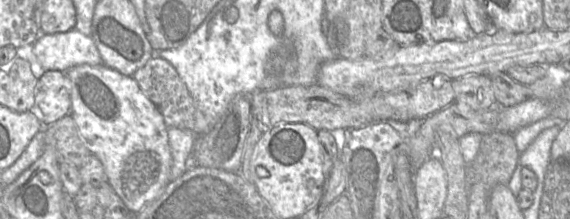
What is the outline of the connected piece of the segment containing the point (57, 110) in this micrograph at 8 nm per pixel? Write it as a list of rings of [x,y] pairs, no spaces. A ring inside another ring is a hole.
[[[46,70],[38,79],[35,96],[35,107],[42,112],[46,124],[70,115],[71,106],[71,84],[66,73]]]

